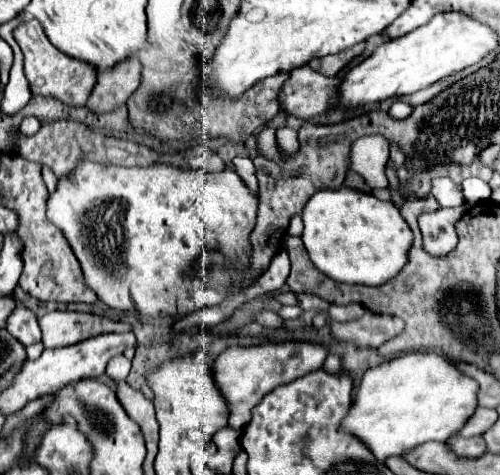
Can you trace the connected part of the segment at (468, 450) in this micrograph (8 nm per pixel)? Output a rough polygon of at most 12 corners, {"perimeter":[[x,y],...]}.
{"perimeter":[[454,435],[446,441],[448,449],[462,459],[484,455],[484,439],[464,439]]}

